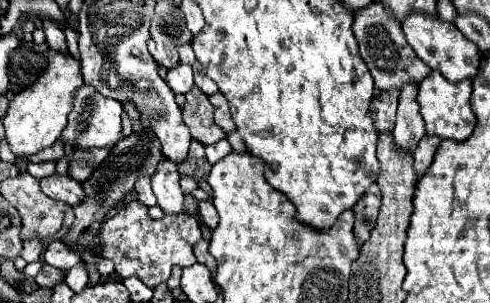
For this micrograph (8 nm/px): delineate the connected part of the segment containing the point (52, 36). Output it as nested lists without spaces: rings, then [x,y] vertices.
[[[44,19],[44,33],[46,33],[46,43],[50,45],[52,51],[58,51],[58,53],[62,53],[62,55],[68,55],[66,37],[64,37],[62,29],[60,29],[56,23]]]

